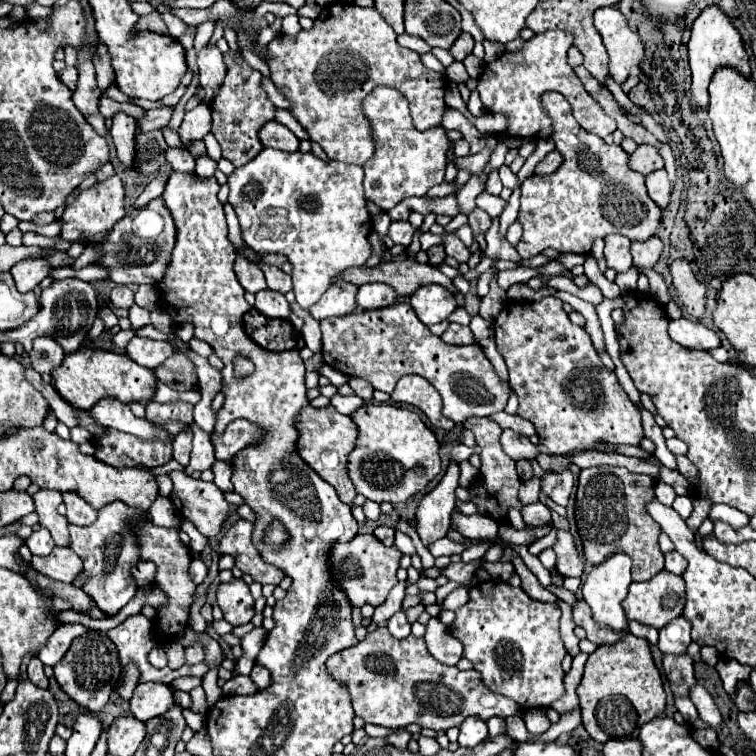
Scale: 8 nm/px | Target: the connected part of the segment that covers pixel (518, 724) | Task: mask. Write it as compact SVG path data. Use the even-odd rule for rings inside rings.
M505 718L505 736L509 736L511 740L535 740L533 736L529 736L525 724L523 724L523 718Z

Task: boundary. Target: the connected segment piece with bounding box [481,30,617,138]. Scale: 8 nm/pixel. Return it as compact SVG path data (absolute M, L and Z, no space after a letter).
M547 30L531 38L521 52L505 52L493 62L493 72L487 68L481 74L481 102L491 114L503 112L509 118L509 128L503 136L517 138L549 138L553 134L551 118L541 106L541 96L549 90L563 94L573 106L575 120L591 134L605 138L617 130L617 124L607 116L601 104L585 90L573 68L567 64L567 50L573 46L573 34L565 30Z

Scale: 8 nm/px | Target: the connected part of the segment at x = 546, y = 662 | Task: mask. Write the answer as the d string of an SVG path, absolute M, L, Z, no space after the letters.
M487 580L469 590L469 602L457 608L457 616L451 624L451 634L465 646L463 656L475 664L475 670L481 672L485 686L491 692L513 698L523 710L527 708L547 708L557 698L563 696L563 676L561 660L567 654L563 640L559 636L559 618L561 610L557 604L545 604L529 598L523 588L513 588L509 582Z

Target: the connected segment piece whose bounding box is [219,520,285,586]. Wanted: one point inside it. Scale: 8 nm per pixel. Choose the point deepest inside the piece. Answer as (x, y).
(237, 542)

